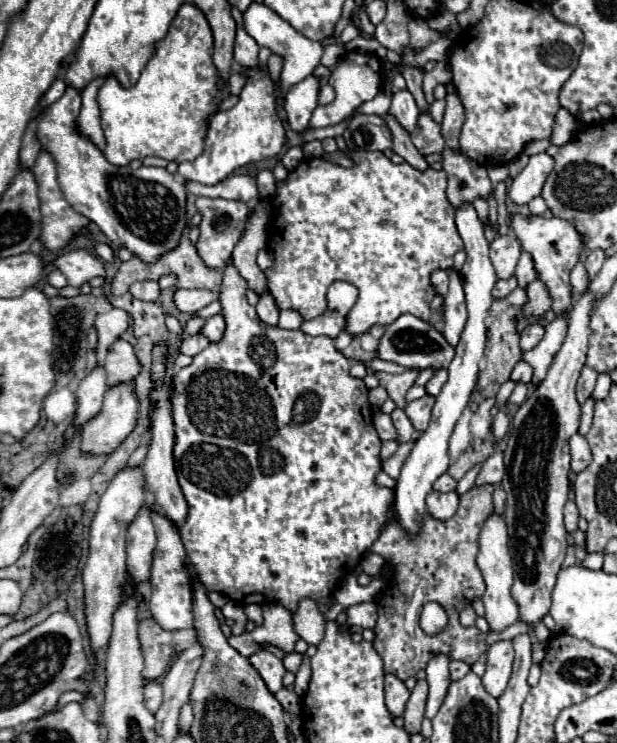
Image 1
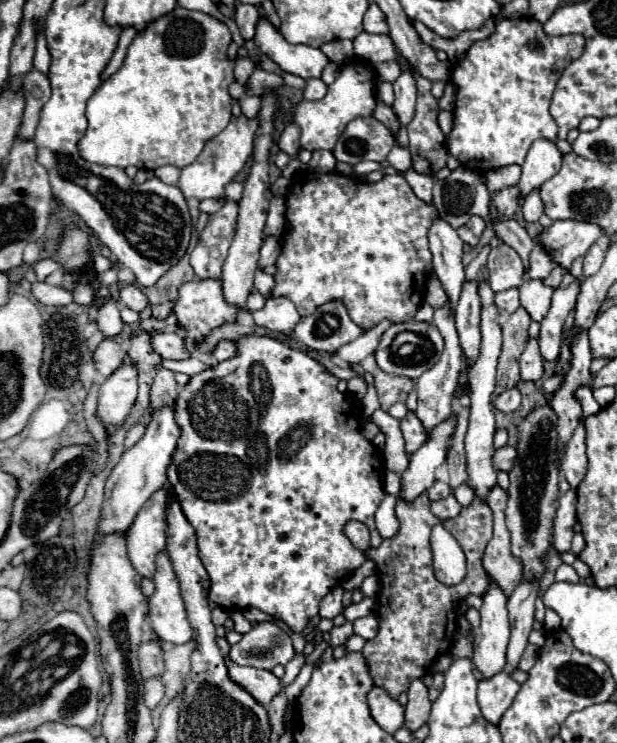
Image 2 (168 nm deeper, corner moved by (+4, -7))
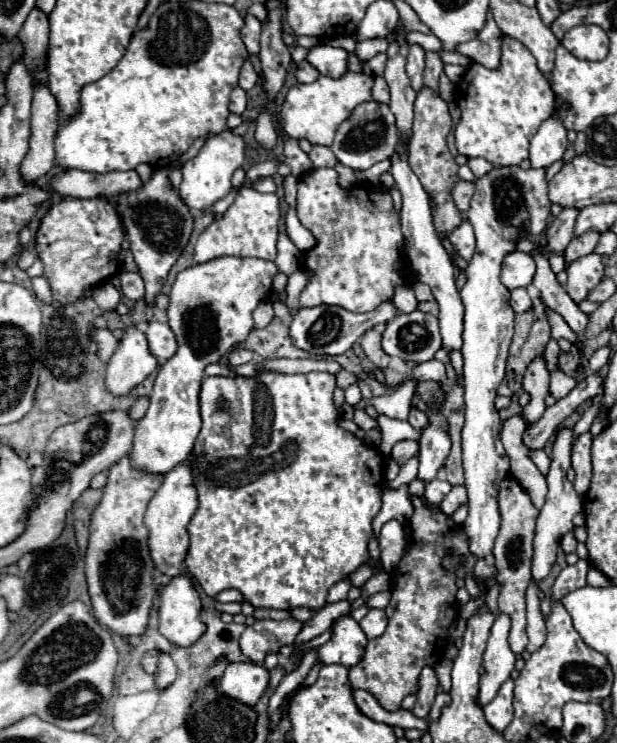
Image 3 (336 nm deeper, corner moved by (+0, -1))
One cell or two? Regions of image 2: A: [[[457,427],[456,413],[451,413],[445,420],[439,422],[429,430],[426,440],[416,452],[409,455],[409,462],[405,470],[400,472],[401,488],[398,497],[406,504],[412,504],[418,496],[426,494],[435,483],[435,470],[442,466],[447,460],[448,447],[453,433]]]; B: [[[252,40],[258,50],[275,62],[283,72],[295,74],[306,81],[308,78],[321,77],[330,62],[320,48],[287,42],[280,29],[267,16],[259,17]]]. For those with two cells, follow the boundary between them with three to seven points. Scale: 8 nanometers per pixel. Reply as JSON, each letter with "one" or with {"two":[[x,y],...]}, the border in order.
{"A":"one","B":"one"}

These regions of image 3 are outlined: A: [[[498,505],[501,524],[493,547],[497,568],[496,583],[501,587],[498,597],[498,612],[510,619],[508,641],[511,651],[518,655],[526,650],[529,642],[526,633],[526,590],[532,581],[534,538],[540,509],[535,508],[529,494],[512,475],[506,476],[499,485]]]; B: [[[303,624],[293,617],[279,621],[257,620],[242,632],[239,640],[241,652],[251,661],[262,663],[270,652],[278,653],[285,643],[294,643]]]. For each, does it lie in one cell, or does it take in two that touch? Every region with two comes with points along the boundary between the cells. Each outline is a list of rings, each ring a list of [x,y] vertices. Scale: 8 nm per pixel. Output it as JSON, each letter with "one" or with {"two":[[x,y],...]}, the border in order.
{"A":"one","B":"one"}

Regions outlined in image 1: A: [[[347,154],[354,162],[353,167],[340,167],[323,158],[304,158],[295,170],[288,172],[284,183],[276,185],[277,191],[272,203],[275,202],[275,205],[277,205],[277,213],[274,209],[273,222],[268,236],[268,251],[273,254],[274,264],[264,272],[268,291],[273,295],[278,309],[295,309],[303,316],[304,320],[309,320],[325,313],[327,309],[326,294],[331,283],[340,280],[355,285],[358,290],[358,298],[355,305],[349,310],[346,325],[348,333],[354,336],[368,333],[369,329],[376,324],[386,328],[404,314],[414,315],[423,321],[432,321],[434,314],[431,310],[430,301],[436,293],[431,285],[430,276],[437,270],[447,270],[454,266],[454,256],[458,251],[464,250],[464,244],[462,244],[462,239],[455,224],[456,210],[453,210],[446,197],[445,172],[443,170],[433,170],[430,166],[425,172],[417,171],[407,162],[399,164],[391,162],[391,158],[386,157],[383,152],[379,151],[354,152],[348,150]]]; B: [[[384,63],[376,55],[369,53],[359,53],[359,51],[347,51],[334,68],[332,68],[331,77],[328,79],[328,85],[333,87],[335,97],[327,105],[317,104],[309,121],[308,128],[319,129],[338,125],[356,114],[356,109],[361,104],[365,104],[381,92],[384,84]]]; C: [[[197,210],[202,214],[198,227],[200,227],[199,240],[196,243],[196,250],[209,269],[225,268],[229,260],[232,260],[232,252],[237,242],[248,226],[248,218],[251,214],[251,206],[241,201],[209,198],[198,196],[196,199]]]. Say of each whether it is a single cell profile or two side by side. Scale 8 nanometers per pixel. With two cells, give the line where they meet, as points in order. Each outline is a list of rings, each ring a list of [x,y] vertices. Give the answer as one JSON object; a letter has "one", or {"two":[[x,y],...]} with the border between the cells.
{"A":"one","B":"one","C":"one"}

